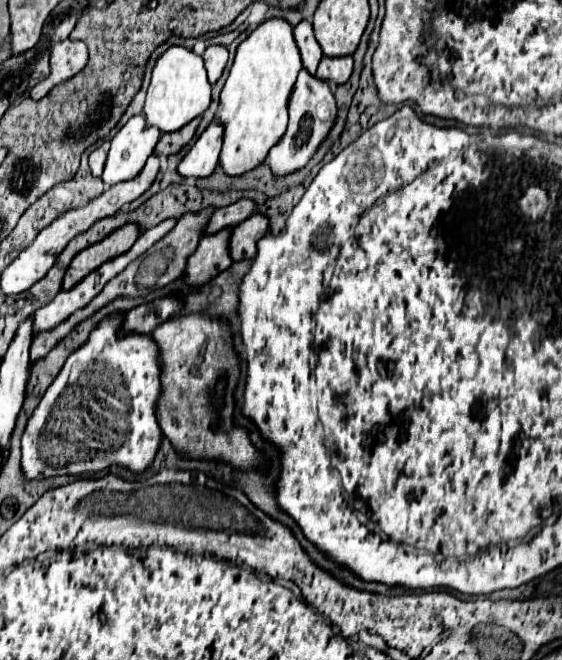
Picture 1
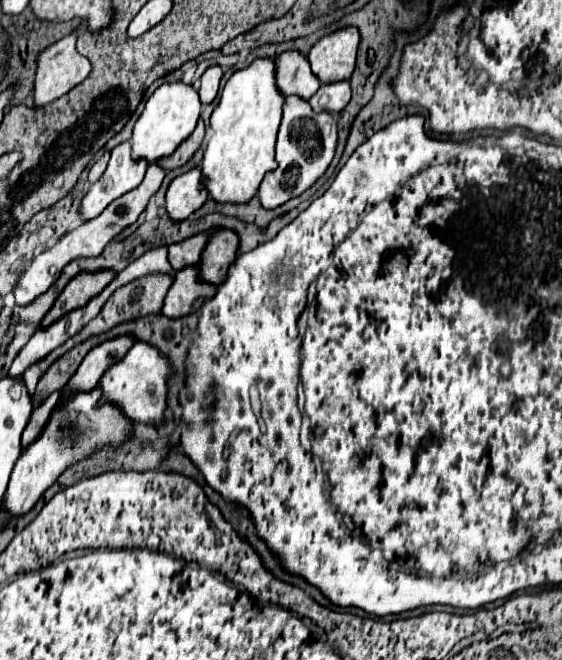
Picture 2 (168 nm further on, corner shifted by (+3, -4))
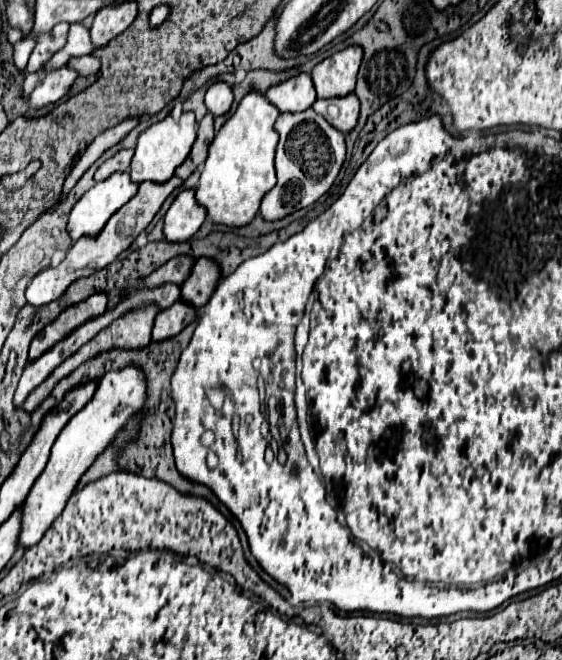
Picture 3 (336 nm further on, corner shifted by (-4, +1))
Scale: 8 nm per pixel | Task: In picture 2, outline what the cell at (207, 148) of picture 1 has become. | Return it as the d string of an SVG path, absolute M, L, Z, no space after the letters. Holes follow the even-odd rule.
M194 167L172 179L166 193L166 211L174 221L182 221L202 207L206 199L208 191L204 191L204 175L200 175L200 167Z

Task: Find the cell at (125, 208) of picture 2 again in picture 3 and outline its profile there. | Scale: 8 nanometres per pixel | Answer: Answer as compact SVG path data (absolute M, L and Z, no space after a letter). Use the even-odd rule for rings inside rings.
M173 176L173 178L171 178L169 182L165 182L165 184L143 182L143 184L139 186L137 194L123 206L123 210L119 210L117 214L111 216L111 220L107 222L107 226L103 228L103 232L101 232L99 236L95 236L95 238L89 238L89 236L87 236L87 238L79 238L77 242L73 242L73 246L69 248L65 260L63 260L59 266L55 266L55 268L51 266L51 268L39 272L39 274L31 280L31 284L27 286L27 292L25 292L27 302L29 302L31 306L35 306L35 308L45 306L45 304L49 304L49 302L53 302L53 300L57 300L57 298L61 298L61 294L65 294L65 290L67 290L67 286L71 286L71 282L75 282L75 280L79 280L79 278L87 278L87 276L91 276L93 272L103 270L105 266L109 266L111 262L115 262L115 258L117 258L121 252L125 252L125 250L133 244L133 240L151 224L153 216L159 212L159 208L161 208L163 202L167 200L167 196L169 196L175 188L179 188L181 184L183 184L183 180L177 178L177 176Z

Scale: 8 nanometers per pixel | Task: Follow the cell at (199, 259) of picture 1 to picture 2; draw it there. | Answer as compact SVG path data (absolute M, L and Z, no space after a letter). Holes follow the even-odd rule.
M200 265L184 267L184 271L176 273L176 279L166 295L162 313L166 317L184 317L190 313L196 313L204 301L212 299L218 285L212 287L212 283L200 283Z

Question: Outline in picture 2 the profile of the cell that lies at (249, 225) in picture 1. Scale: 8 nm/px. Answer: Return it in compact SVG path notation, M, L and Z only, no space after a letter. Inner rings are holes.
M218 231L208 241L200 259L200 279L220 285L228 277L228 269L236 261L240 237L234 231Z

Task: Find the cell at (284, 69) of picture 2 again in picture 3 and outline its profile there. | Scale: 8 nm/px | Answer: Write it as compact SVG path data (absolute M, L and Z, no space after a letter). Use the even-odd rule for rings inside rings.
M299 74L279 86L269 88L265 96L279 112L293 112L295 114L295 112L303 112L313 106L315 88L313 88L309 74Z

